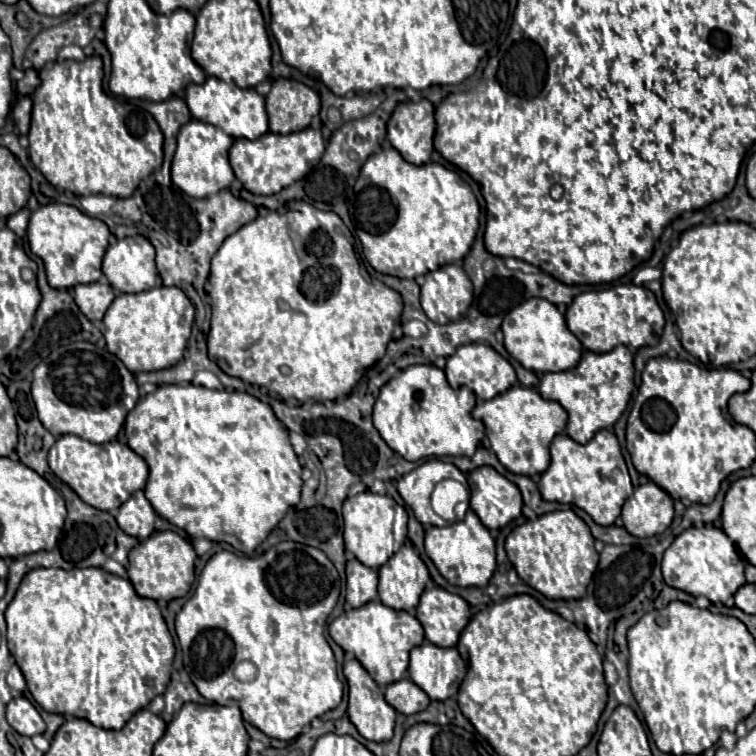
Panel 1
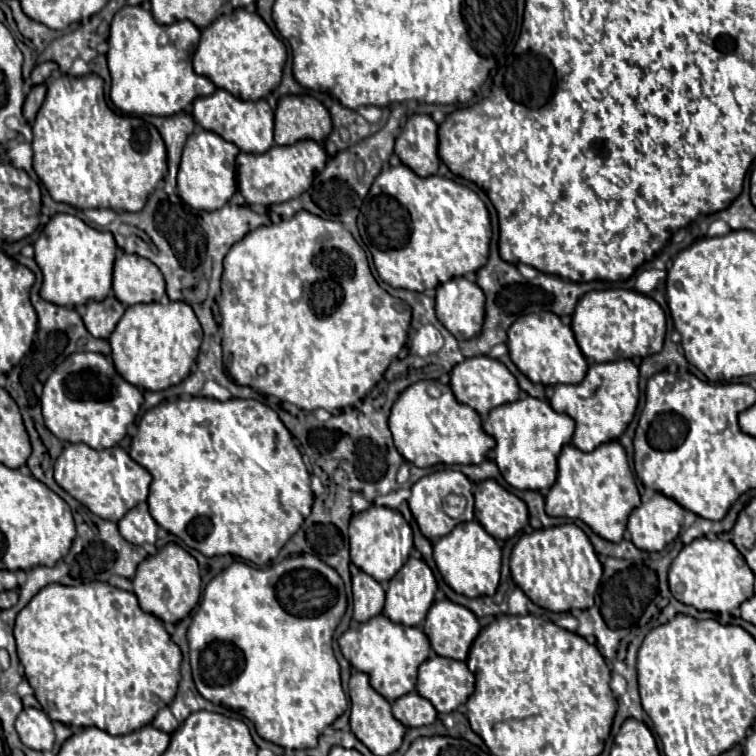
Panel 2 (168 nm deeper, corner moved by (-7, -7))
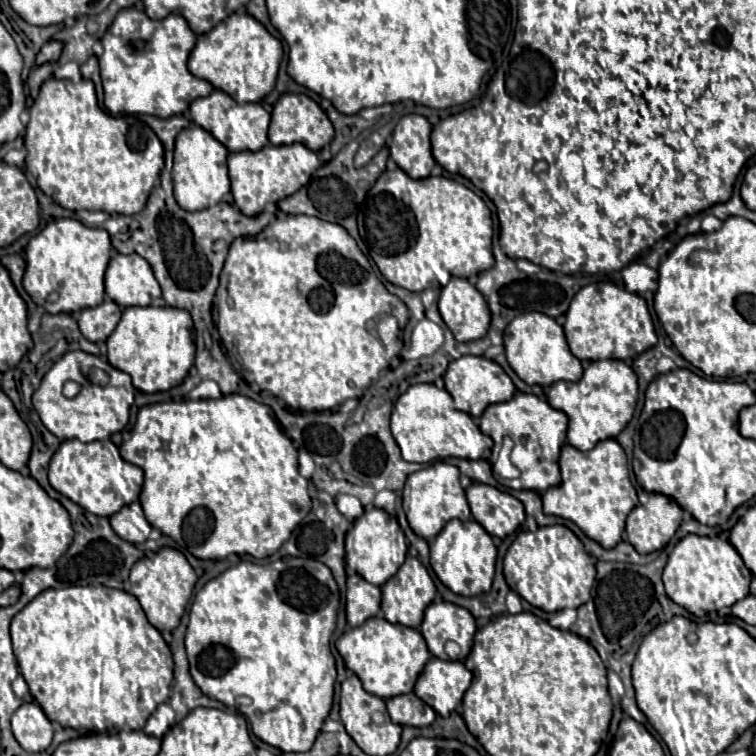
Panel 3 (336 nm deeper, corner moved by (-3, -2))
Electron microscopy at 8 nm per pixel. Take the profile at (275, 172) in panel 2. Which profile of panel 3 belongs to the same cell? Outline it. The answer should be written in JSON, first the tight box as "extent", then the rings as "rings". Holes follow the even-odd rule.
{"extent":[227,144,321,216],"rings":[[[267,144],[259,152],[231,152],[227,166],[229,166],[231,194],[233,194],[235,206],[243,214],[255,216],[263,210],[267,202],[273,202],[275,198],[279,202],[295,194],[301,186],[305,186],[311,174],[321,166],[321,162],[317,154],[313,150],[307,150],[307,146],[303,144],[289,144],[289,146]]]}

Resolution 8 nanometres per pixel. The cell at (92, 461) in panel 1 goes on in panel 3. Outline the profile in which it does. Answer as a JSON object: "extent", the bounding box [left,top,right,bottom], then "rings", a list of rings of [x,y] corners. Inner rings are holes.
{"extent":[49,440,143,518],"rings":[[[65,440],[51,458],[49,482],[57,492],[71,498],[81,508],[89,510],[91,514],[109,518],[125,504],[131,504],[139,498],[143,488],[143,470],[135,464],[125,462],[111,440],[89,444],[83,444],[79,440]]]}

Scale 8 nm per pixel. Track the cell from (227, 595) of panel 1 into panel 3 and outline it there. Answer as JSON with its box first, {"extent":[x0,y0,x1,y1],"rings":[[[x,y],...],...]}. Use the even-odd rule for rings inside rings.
{"extent":[185,556,339,752],"rings":[[[287,556],[269,564],[239,562],[195,594],[185,634],[191,676],[203,694],[241,712],[263,742],[283,752],[307,752],[333,706],[337,672],[329,640],[335,630],[337,608],[339,588],[333,574],[315,558]]]}

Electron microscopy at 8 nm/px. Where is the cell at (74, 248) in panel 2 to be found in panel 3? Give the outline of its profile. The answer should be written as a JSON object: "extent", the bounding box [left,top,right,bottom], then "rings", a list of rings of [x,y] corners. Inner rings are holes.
{"extent":[23,218,111,314],"rings":[[[55,218],[35,234],[27,248],[27,270],[23,288],[49,314],[75,314],[87,306],[97,306],[105,298],[105,270],[109,264],[111,240],[103,228],[87,228],[75,218]]]}

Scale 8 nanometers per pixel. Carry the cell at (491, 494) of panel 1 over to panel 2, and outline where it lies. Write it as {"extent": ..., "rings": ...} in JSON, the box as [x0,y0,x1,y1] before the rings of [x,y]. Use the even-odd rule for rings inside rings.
{"extent":[475,479,529,539],"rings":[[[491,479],[475,485],[475,519],[495,539],[513,537],[529,523],[527,505]]]}

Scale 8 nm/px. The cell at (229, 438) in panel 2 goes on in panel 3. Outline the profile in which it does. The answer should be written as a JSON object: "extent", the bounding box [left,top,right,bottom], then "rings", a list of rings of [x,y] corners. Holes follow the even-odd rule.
{"extent":[121,394,311,560],"rings":[[[229,394],[219,400],[181,400],[143,406],[129,442],[121,444],[121,456],[145,472],[141,506],[151,526],[171,536],[183,552],[203,560],[225,558],[227,554],[267,558],[279,550],[311,510],[307,480],[299,474],[293,442],[269,406],[243,394]]]}

